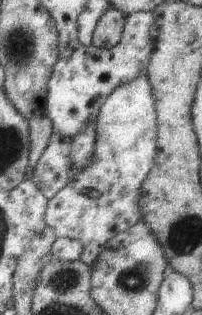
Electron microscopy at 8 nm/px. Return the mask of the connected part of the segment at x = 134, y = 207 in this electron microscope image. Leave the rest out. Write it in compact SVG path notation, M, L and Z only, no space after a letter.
M149 72L138 76L136 80L118 86L106 100L98 118L96 132L96 154L90 160L90 166L77 171L68 184L53 200L49 200L46 215L47 227L55 230L59 237L80 240L84 244L82 262L92 266L99 259L104 248L116 236L131 230L143 221L140 208L140 186L152 171L158 154L159 128L155 93L150 81Z

